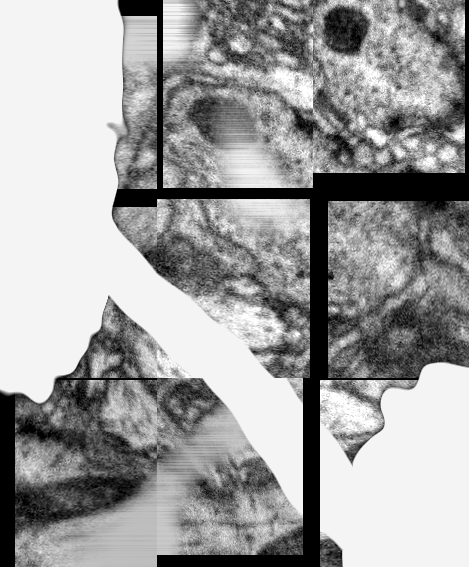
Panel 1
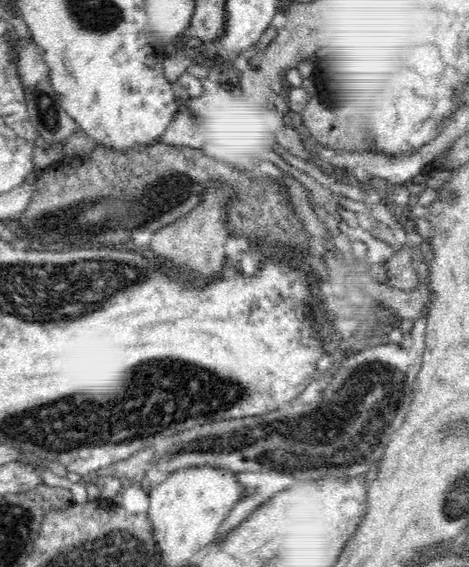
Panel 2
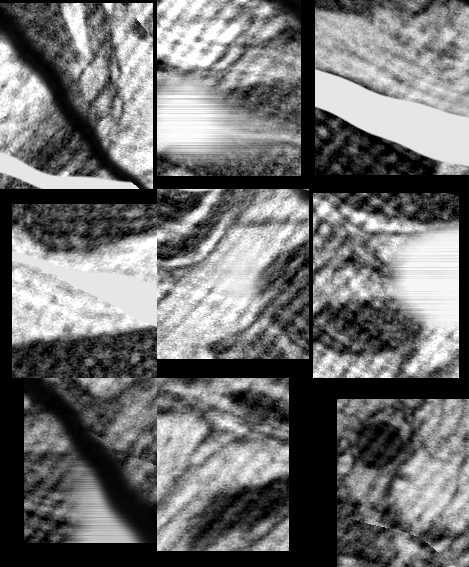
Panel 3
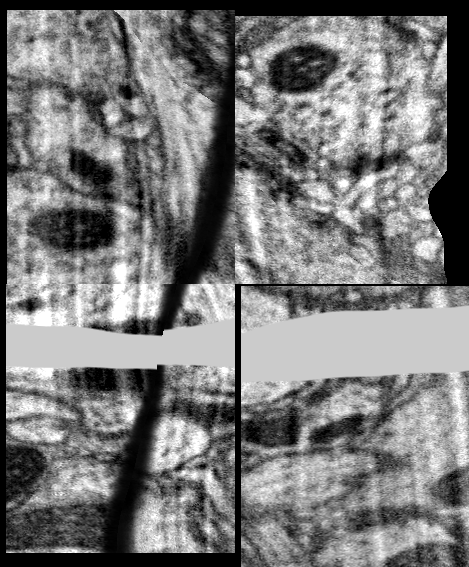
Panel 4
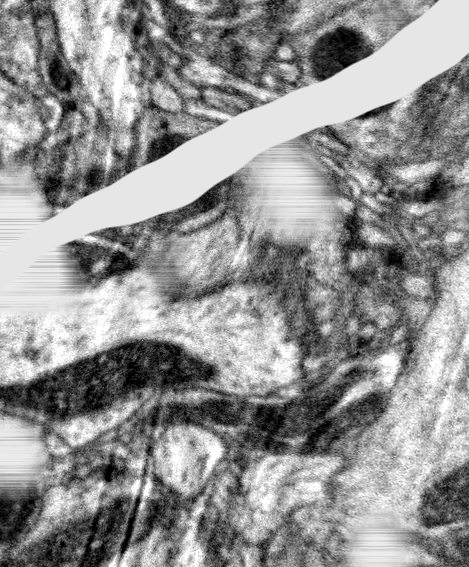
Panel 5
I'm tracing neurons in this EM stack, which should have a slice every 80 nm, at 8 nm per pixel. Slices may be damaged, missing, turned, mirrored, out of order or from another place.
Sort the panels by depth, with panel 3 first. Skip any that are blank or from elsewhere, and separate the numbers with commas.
3, 2, 5, 4, 1

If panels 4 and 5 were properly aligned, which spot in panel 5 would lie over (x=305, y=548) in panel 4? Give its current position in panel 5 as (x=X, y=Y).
(x=314, y=535)

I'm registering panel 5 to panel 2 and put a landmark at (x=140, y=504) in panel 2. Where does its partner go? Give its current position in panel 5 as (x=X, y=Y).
(x=142, y=467)

